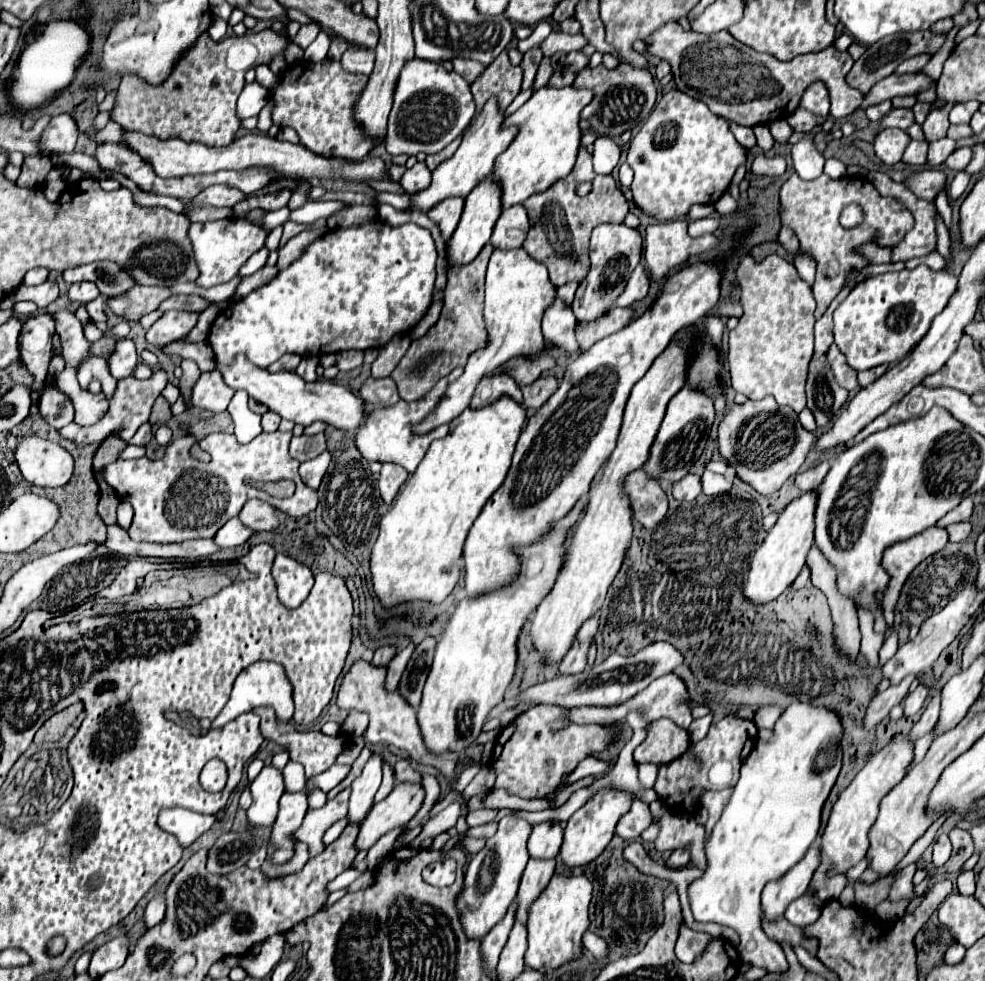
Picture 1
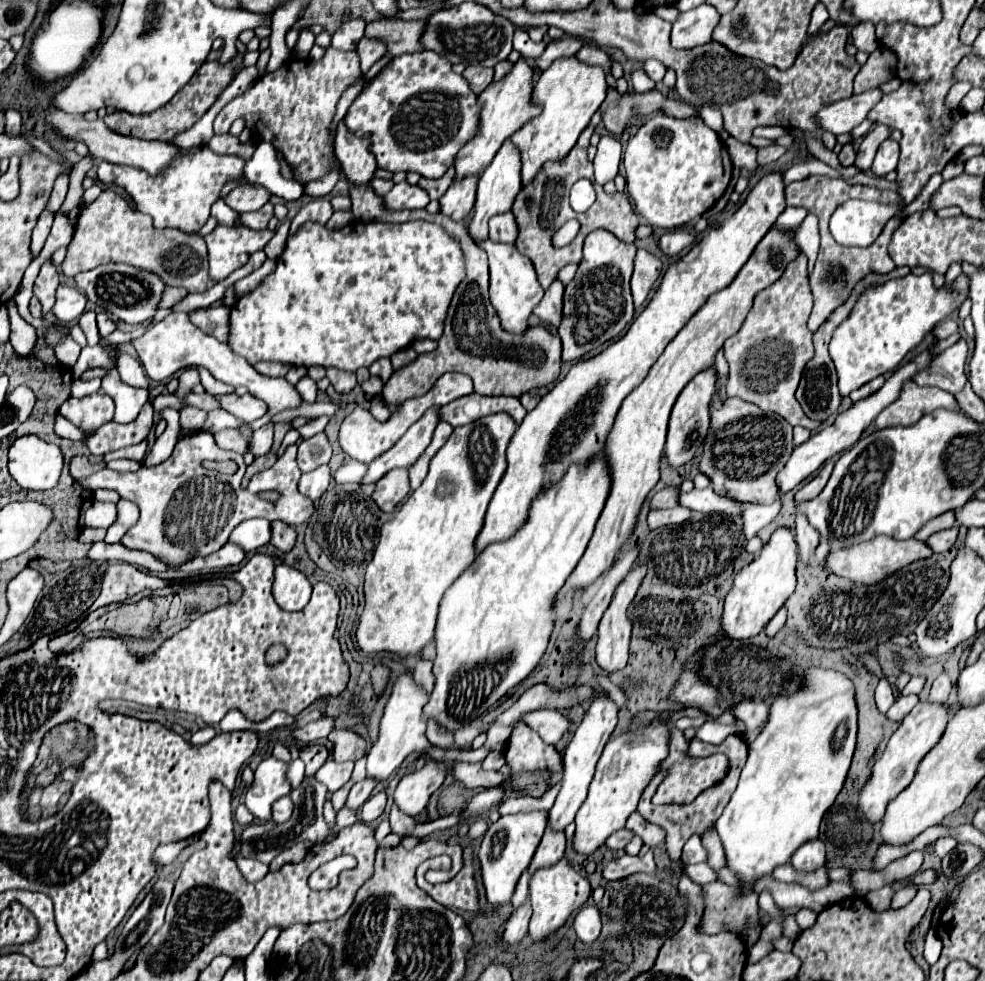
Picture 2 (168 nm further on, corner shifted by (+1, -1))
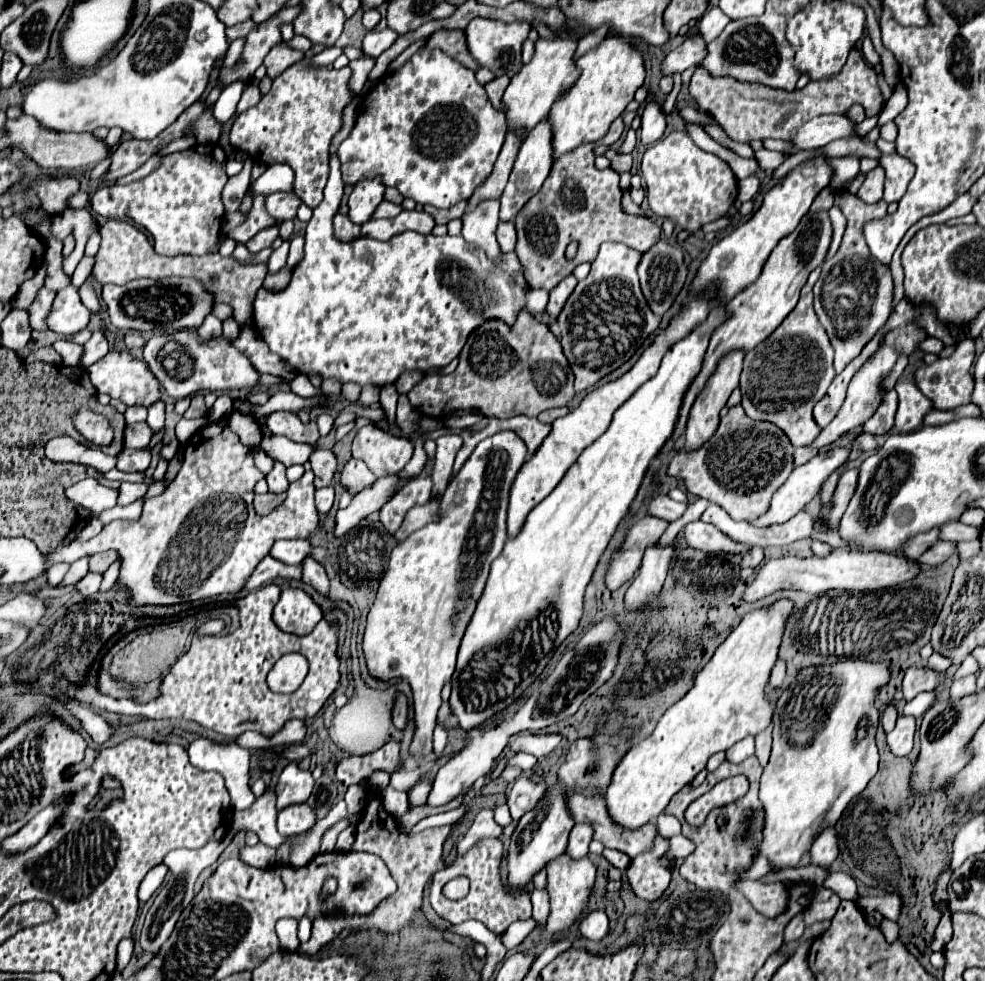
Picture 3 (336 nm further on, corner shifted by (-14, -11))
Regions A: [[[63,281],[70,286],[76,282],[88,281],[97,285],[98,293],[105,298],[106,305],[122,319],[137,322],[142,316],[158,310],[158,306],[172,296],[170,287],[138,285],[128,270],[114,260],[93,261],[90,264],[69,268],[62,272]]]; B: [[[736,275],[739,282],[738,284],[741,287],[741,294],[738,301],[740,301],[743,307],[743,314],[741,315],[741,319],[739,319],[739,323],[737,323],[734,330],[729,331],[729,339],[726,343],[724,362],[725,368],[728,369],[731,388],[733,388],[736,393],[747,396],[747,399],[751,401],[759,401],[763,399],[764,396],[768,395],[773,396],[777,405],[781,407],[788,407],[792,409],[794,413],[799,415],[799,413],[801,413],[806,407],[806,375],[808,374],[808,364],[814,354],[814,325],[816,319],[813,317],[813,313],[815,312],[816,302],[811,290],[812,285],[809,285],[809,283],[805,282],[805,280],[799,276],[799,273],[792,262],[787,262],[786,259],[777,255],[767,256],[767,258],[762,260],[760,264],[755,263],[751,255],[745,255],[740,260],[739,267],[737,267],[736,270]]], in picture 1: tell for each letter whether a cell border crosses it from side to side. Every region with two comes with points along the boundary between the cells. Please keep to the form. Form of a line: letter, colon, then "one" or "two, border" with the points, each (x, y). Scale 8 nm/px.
A: two, border (137, 284), (121, 296), (115, 296), (107, 300)
B: one

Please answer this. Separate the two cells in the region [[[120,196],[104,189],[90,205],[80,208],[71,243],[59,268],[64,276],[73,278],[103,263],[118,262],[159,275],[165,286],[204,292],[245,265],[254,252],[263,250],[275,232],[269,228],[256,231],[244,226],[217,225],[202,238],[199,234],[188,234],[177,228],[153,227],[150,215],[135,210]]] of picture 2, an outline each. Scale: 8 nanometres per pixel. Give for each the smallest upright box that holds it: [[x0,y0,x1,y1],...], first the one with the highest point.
[[59,189,215,292],[203,225,274,281]]

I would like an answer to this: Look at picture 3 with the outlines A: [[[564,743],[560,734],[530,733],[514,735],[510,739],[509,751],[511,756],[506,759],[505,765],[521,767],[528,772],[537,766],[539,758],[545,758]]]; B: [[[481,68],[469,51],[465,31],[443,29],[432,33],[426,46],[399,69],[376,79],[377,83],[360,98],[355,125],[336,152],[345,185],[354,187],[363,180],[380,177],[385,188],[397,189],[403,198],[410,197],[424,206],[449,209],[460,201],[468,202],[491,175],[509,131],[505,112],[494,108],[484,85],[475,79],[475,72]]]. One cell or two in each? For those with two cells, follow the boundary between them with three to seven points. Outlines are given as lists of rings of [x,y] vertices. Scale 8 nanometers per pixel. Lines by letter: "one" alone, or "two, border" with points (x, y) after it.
A: two, border (511, 755), (522, 750), (530, 752), (538, 758)
B: two, border (425, 47), (439, 48), (474, 72)

